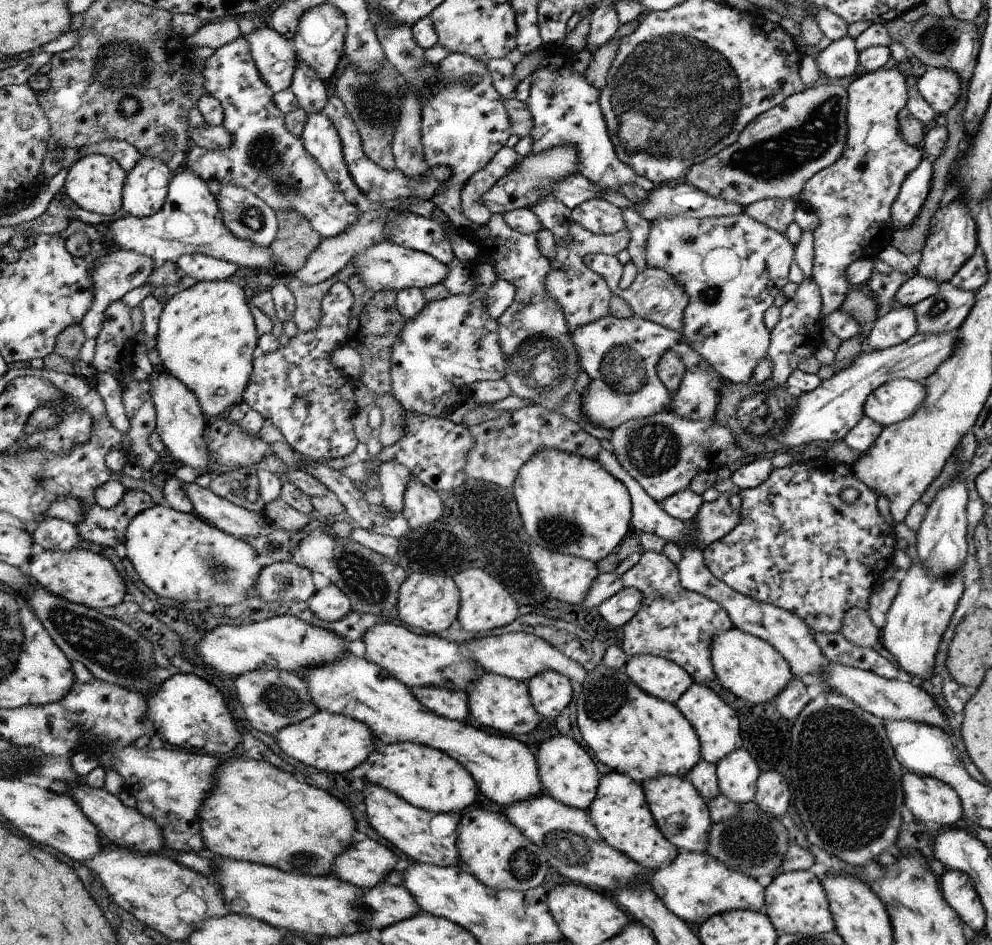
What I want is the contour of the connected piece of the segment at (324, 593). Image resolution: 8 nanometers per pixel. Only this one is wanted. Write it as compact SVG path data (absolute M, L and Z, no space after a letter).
M334 584L317 590L306 604L320 620L328 622L336 622L351 611L350 599Z

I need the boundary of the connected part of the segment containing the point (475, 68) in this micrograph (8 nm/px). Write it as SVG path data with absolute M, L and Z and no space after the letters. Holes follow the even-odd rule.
M464 53L450 54L439 64L438 77L440 82L432 92L424 89L424 104L421 106L421 141L426 162L430 167L436 164L444 164L451 170L450 178L440 186L440 190L432 196L432 202L448 218L452 226L456 228L472 229L473 220L466 218L461 205L461 190L473 174L482 170L494 155L505 146L508 138L512 136L511 120L508 117L505 98L496 90L488 67L478 59ZM474 75L477 80L474 84L464 83L466 76Z

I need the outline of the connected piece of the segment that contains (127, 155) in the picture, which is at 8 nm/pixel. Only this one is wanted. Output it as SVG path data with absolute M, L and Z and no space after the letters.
M106 139L82 148L79 151L79 160L86 155L101 154L119 162L124 170L131 171L135 164L142 158L141 154L126 141Z

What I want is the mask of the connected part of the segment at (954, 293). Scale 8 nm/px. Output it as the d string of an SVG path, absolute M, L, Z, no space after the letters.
M950 282L942 283L938 293L913 306L917 332L921 335L937 335L957 330L971 311L975 292L965 291Z

